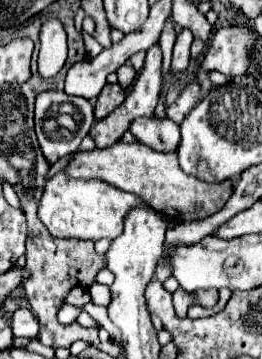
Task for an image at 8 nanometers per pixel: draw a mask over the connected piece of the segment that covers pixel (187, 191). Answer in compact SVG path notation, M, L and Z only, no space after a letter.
M119 142L113 144L113 148L75 152L63 172L71 178L103 180L123 192L131 192L171 220L203 220L219 212L233 192L233 180L227 180L223 184L207 184L195 176L187 176L179 168L177 152L157 152L139 142Z

